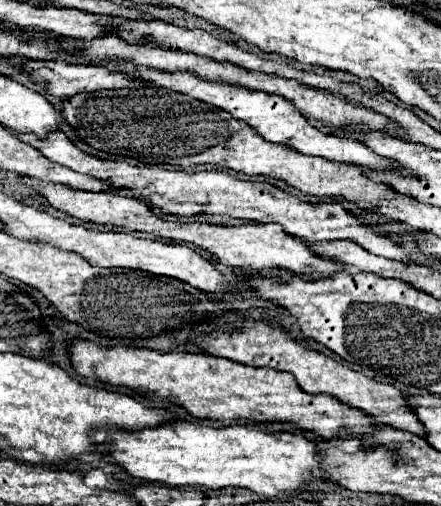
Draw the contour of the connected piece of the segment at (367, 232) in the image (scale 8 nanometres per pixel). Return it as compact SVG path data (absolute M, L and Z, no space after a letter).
M54 130L44 140L40 140L32 132L18 132L18 140L34 146L40 150L48 160L54 160L62 166L72 168L74 172L88 174L92 178L110 182L112 188L128 188L132 198L142 200L148 208L158 208L162 214L176 214L176 216L194 216L194 214L226 214L230 218L240 218L248 222L268 224L276 222L284 228L286 234L298 236L306 242L318 240L352 240L358 246L366 248L368 252L392 260L408 260L404 248L392 242L388 236L380 236L372 232L372 226L362 226L356 216L346 212L342 204L306 204L300 202L296 196L282 192L264 182L244 182L226 172L218 170L204 170L204 172L174 172L164 170L162 166L132 166L128 162L112 162L112 160L98 160L80 152L64 132Z

